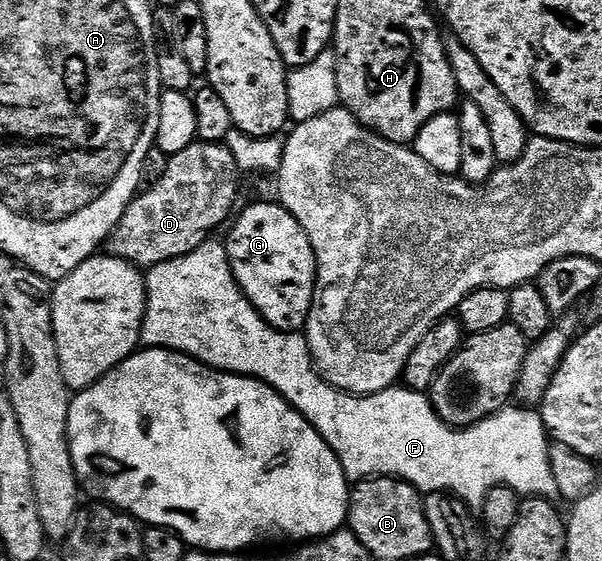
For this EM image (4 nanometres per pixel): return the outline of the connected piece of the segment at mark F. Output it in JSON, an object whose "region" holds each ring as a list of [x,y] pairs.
{"region":[[[207,241],[195,248],[195,252],[187,252],[187,256],[148,267],[145,274],[145,319],[141,325],[141,342],[149,348],[188,354],[196,362],[202,362],[213,370],[257,378],[275,388],[275,392],[282,394],[312,424],[315,432],[327,440],[350,483],[363,482],[366,478],[401,478],[419,491],[456,494],[470,504],[482,502],[492,486],[510,486],[522,496],[550,500],[558,497],[555,476],[551,476],[551,439],[536,409],[506,408],[474,426],[454,428],[435,412],[428,393],[419,390],[390,388],[364,396],[336,390],[317,371],[304,333],[276,330],[262,320],[259,312],[237,286],[229,263],[229,253],[220,241]]]}

